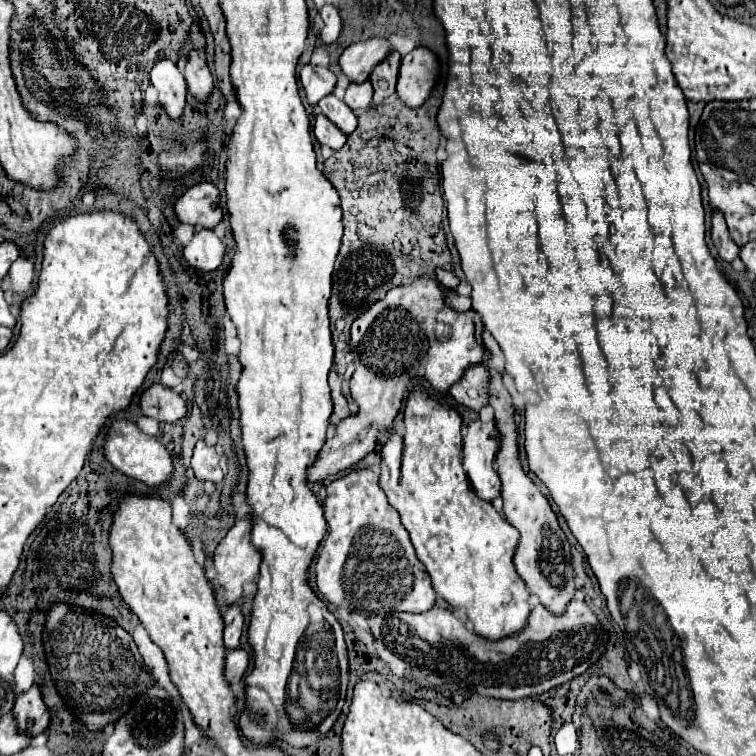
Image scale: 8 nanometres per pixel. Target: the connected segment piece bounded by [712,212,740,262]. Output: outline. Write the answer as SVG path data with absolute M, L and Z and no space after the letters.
M714 212L714 216L712 216L712 242L714 242L714 246L718 250L718 256L722 260L732 262L732 260L738 258L740 248L728 236L728 228L726 228L724 218L722 218L722 212Z

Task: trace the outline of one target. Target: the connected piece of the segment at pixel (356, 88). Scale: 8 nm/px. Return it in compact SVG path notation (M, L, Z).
M366 80L362 84L350 84L346 90L346 96L344 96L344 102L352 110L364 110L372 104L372 96L374 96L372 84Z

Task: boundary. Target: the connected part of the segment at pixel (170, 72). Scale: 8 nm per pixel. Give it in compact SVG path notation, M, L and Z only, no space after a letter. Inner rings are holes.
M158 60L150 80L160 96L160 106L172 120L180 120L186 106L186 82L172 60Z

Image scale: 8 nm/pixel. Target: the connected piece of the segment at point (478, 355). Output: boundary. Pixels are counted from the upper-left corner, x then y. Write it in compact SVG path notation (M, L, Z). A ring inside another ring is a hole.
M424 276L416 278L408 286L392 288L386 294L386 298L372 302L354 320L354 324L350 328L350 350L356 356L354 358L356 368L352 374L350 390L352 390L352 400L358 404L358 410L352 416L340 420L338 426L334 426L332 434L320 448L314 466L310 466L310 470L308 470L308 482L314 484L314 482L324 480L330 474L348 470L354 464L358 464L366 454L370 454L376 448L378 434L392 426L392 422L402 406L404 394L408 392L412 382L418 382L418 380L428 382L436 392L440 392L444 396L450 390L450 386L454 386L470 366L482 364L486 360L486 348L482 344L482 330L484 330L482 320L478 318L478 314L474 310L464 312L464 314L450 310L450 306L444 304L442 290L438 288L438 284ZM436 324L448 324L448 328L450 328L448 336L436 336Z

